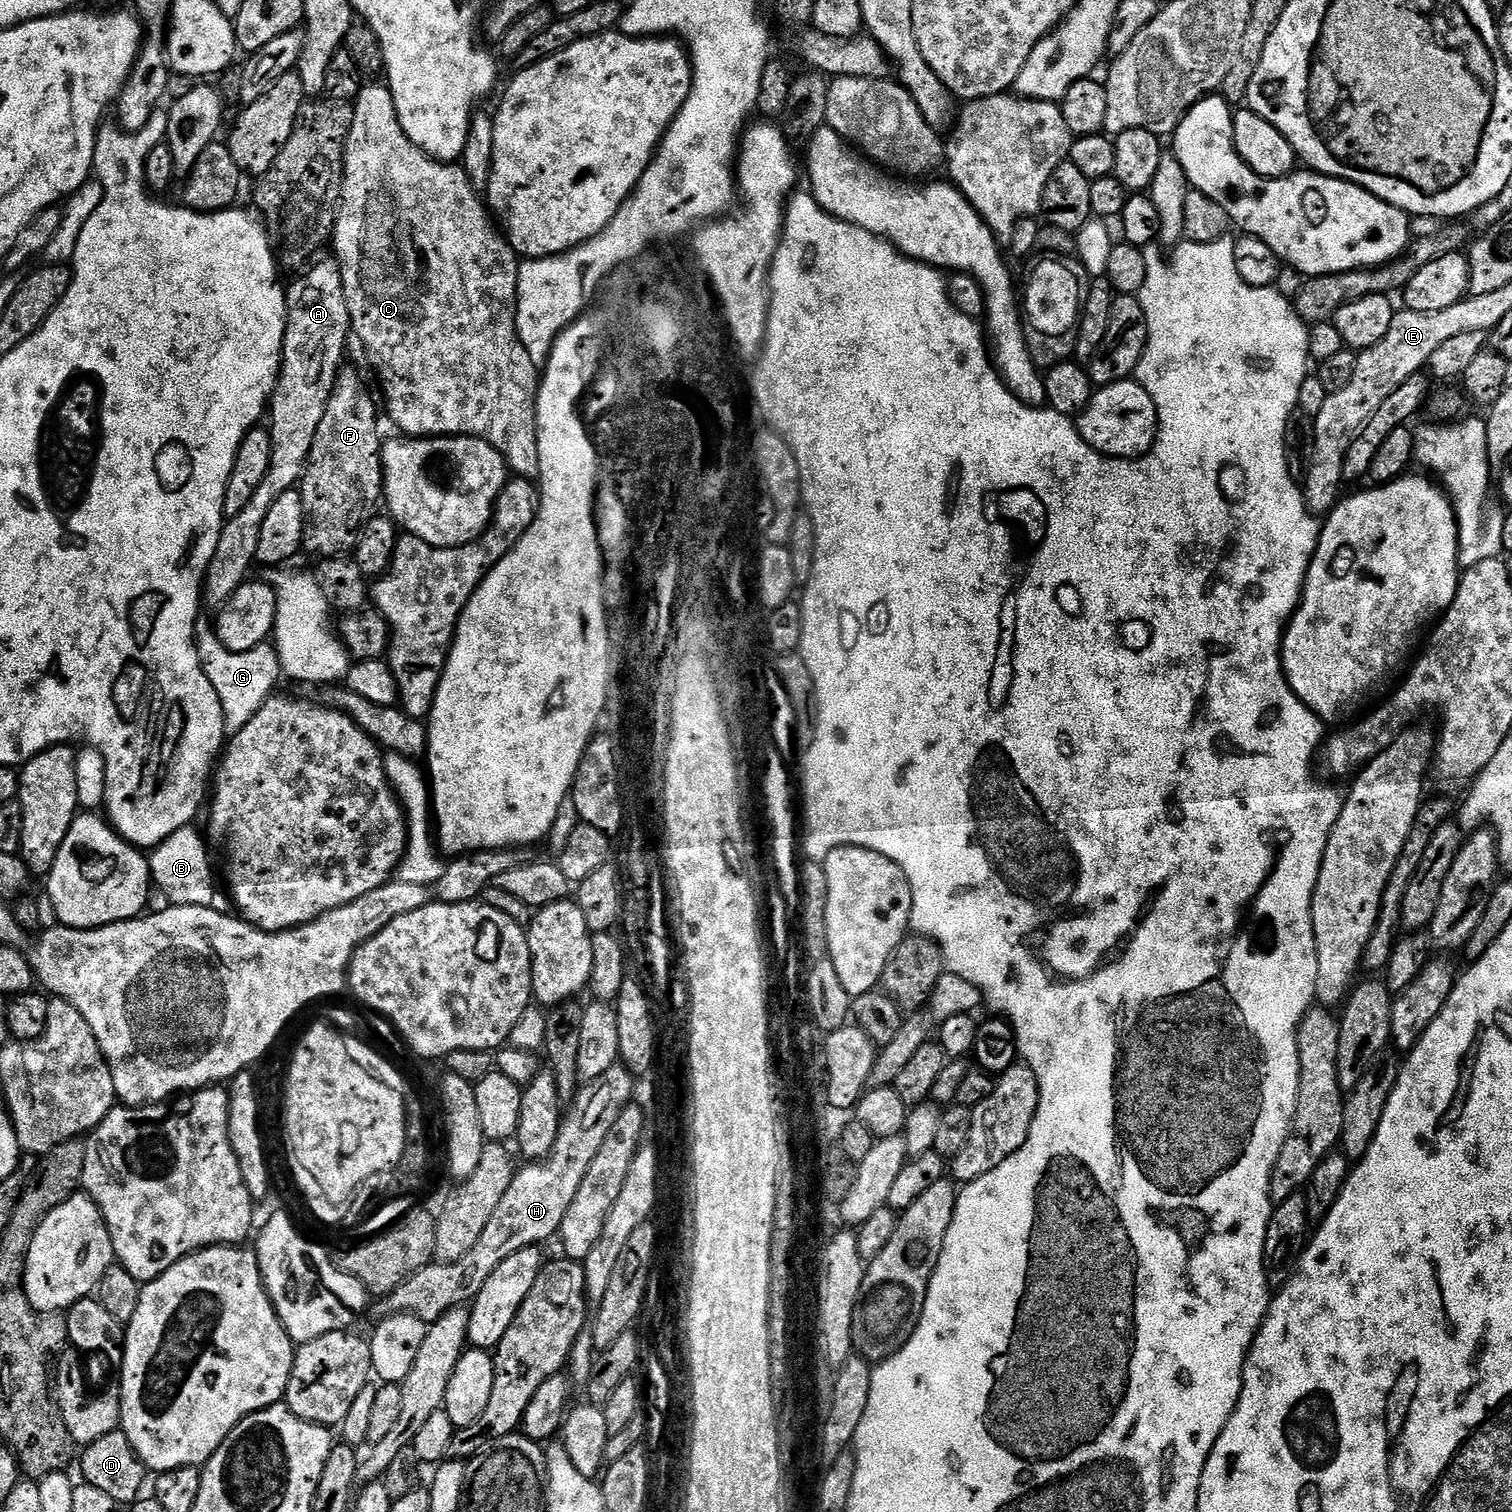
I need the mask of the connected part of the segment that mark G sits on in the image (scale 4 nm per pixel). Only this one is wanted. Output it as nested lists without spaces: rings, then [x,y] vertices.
[[[201,612],[195,620],[195,649],[198,650],[198,662],[219,696],[225,729],[235,734],[246,722],[250,722],[254,714],[277,689],[275,686],[282,678],[280,659],[277,657],[275,647],[266,642],[258,647],[252,647],[250,651],[226,650],[217,637],[213,619],[207,616],[207,613]]]

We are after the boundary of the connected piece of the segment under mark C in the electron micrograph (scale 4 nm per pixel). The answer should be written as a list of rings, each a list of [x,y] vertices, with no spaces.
[[[365,83],[361,87],[359,94],[354,101],[352,109],[352,125],[348,131],[348,141],[344,143],[344,180],[340,183],[340,202],[336,210],[336,226],[334,229],[334,245],[336,244],[336,253],[334,259],[340,266],[342,274],[342,286],[346,290],[346,306],[350,310],[351,331],[360,339],[360,344],[364,347],[364,352],[368,355],[370,363],[376,367],[376,372],[380,375],[380,388],[384,391],[384,404],[388,407],[388,416],[401,428],[403,435],[408,438],[443,438],[446,436],[473,436],[482,438],[494,446],[504,456],[509,469],[520,478],[536,478],[540,474],[540,463],[538,462],[538,442],[536,441],[536,392],[540,389],[540,376],[538,375],[538,366],[526,354],[526,346],[522,346],[520,335],[516,329],[516,291],[518,290],[518,274],[520,273],[521,261],[518,259],[518,253],[513,250],[512,245],[508,243],[503,231],[494,223],[485,201],[481,198],[478,190],[470,182],[470,178],[464,173],[463,167],[456,162],[445,162],[434,160],[427,156],[418,145],[410,142],[410,138],[402,130],[398,122],[398,110],[394,106],[392,92],[388,89],[387,83],[380,84]]]

